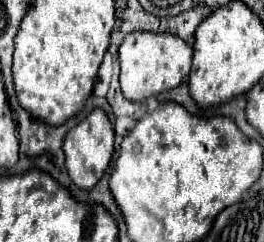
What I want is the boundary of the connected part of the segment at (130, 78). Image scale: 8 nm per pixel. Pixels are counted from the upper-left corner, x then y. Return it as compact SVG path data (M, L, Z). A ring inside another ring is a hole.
M131 32L125 36L119 46L119 62L121 62L121 90L127 100L143 102L149 96L157 96L165 90L177 88L191 70L191 46L185 40L173 34L151 34L151 32Z

